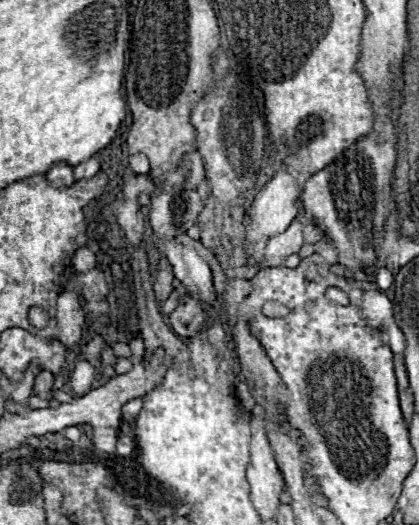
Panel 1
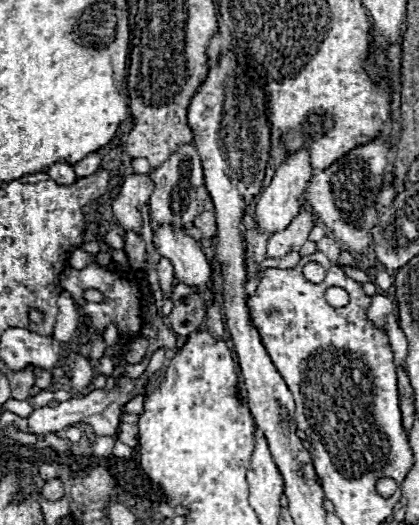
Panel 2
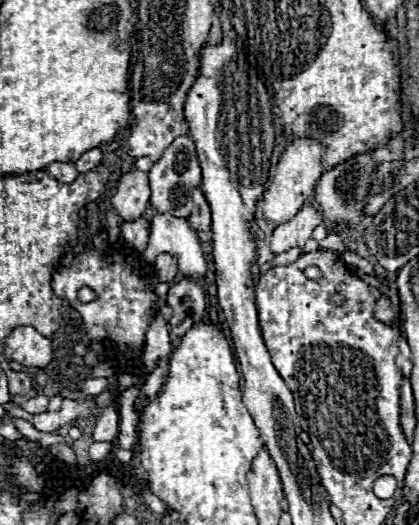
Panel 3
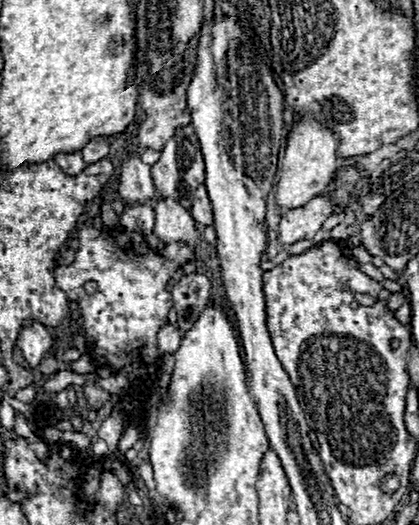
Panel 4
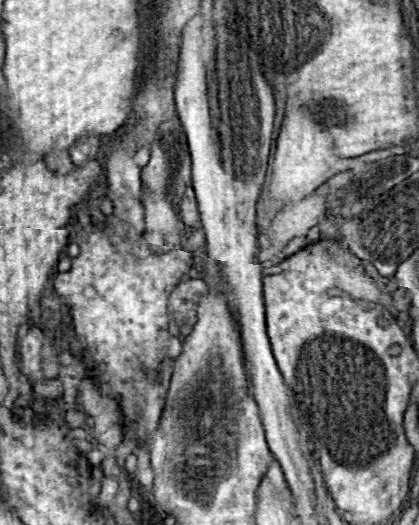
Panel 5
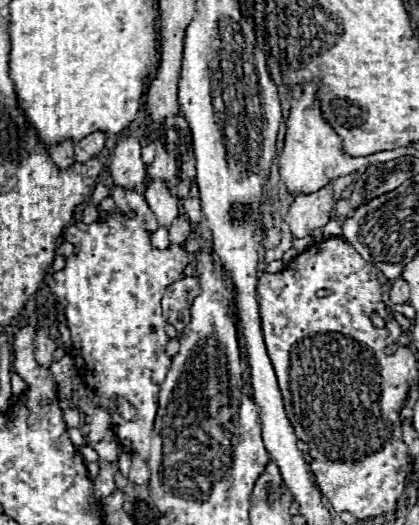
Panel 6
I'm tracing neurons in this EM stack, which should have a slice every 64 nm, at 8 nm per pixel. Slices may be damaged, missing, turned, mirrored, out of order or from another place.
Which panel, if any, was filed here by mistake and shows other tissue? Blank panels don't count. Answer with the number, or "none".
none

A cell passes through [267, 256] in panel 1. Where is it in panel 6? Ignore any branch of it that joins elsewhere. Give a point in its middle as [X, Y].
[309, 212]

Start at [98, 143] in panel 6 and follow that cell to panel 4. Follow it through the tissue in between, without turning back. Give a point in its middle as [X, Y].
[98, 150]

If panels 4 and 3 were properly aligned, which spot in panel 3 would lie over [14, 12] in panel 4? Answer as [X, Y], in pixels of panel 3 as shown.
[20, 8]

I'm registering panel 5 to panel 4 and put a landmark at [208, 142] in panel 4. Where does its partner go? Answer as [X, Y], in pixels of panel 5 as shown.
[197, 145]

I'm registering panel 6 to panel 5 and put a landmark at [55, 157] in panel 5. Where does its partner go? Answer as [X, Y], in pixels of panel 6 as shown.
[60, 158]

